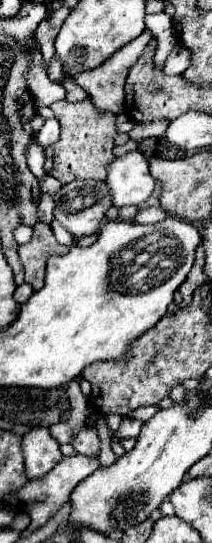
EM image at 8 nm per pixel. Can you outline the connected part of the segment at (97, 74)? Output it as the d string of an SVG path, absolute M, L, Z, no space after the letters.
M144 30L134 42L122 46L106 62L88 72L80 72L74 77L69 77L70 80L90 94L90 100L98 110L120 114L124 110L122 104L126 74L134 60L138 60L140 52L150 42L150 38L152 38L150 30Z

